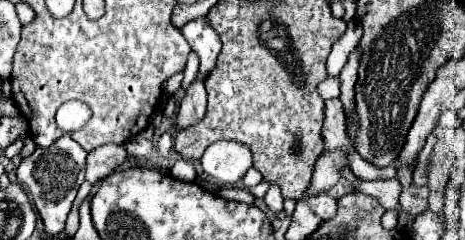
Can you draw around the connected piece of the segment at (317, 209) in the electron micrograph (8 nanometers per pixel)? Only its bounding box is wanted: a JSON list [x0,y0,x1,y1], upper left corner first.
[308,192,336,220]

